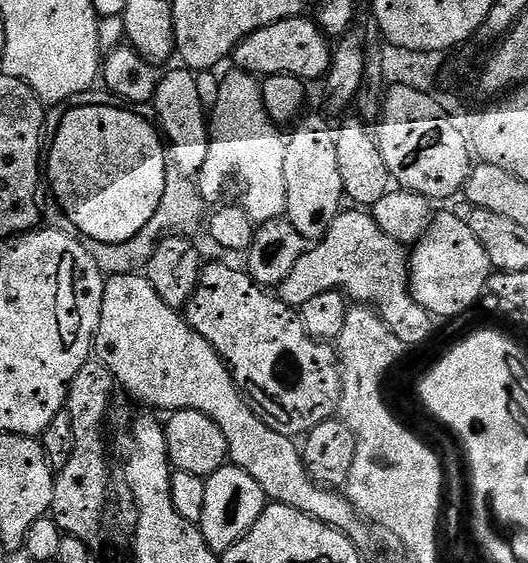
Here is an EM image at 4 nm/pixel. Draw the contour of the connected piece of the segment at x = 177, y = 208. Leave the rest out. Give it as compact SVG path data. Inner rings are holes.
M179 169L169 170L166 177L166 193L162 193L162 201L158 205L158 213L146 221L142 233L130 237L130 241L121 243L94 243L87 244L90 257L98 261L98 269L105 277L110 275L139 275L148 266L154 257L158 241L173 233L188 233L191 227L196 227L205 218L206 202L200 195L199 186L189 176Z

